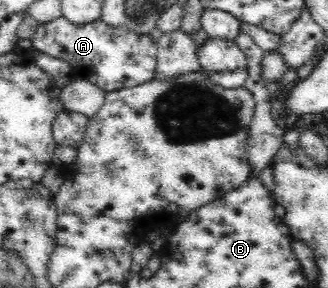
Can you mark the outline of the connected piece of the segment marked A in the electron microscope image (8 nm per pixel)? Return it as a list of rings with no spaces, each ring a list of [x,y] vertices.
[[[59,17],[51,23],[39,24],[31,40],[32,47],[37,51],[47,53],[51,57],[59,57],[59,59],[69,63],[73,68],[71,71],[72,80],[87,79],[106,92],[135,87],[153,80],[153,72],[156,66],[156,42],[153,42],[149,35],[137,35],[129,31],[127,27],[107,27],[100,19],[83,26],[77,26],[69,23],[64,17]]]

